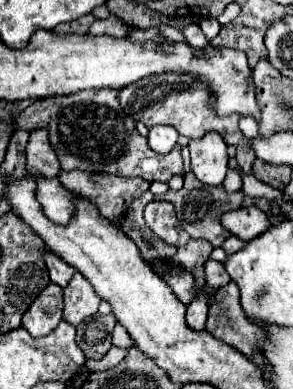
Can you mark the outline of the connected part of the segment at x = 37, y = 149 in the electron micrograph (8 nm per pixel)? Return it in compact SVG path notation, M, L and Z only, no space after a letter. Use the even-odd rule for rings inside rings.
M46 130L30 132L26 156L28 156L28 162L26 162L28 174L36 174L36 176L44 176L44 178L58 176L60 162L58 162L56 152L52 150L52 146L48 142Z

